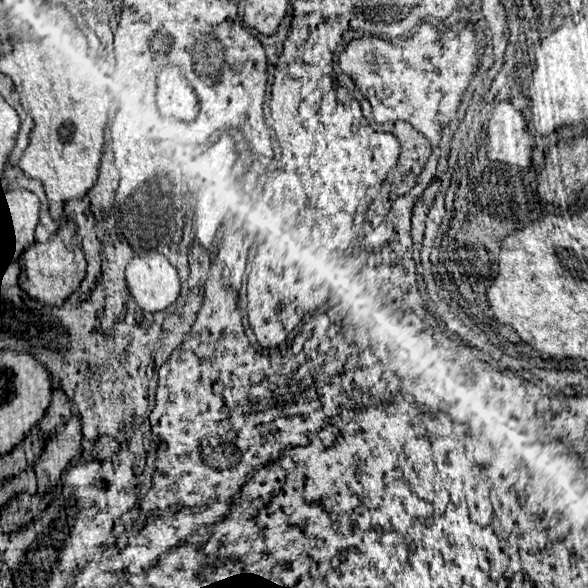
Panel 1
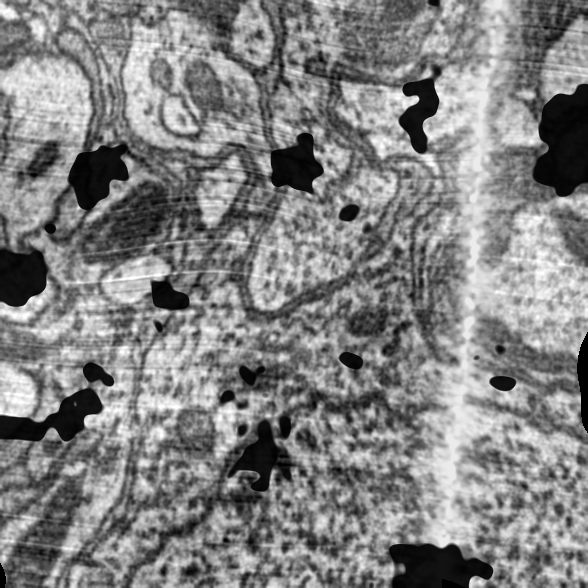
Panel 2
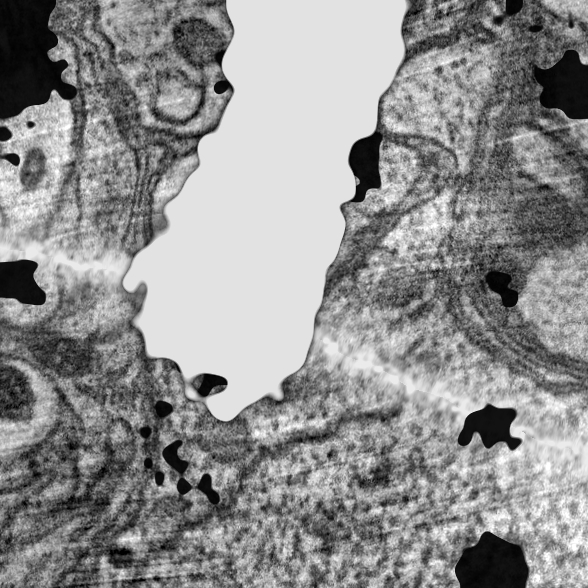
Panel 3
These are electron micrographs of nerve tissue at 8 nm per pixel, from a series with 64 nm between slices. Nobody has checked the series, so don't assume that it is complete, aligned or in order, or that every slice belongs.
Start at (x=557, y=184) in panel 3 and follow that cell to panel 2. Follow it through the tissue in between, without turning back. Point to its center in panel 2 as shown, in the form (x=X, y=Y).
(x=520, y=130)

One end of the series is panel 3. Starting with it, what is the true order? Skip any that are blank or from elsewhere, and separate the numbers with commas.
3, 1, 2

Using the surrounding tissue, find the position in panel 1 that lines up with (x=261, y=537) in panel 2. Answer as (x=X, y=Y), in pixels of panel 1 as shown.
(x=283, y=528)

